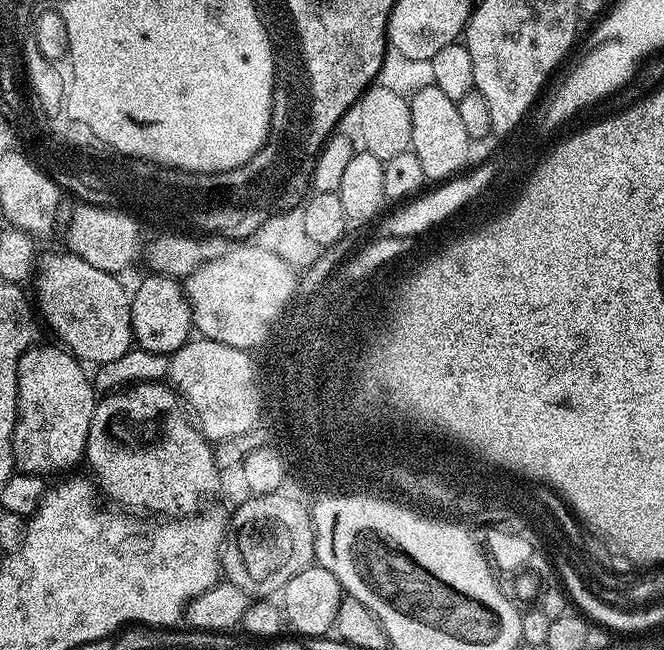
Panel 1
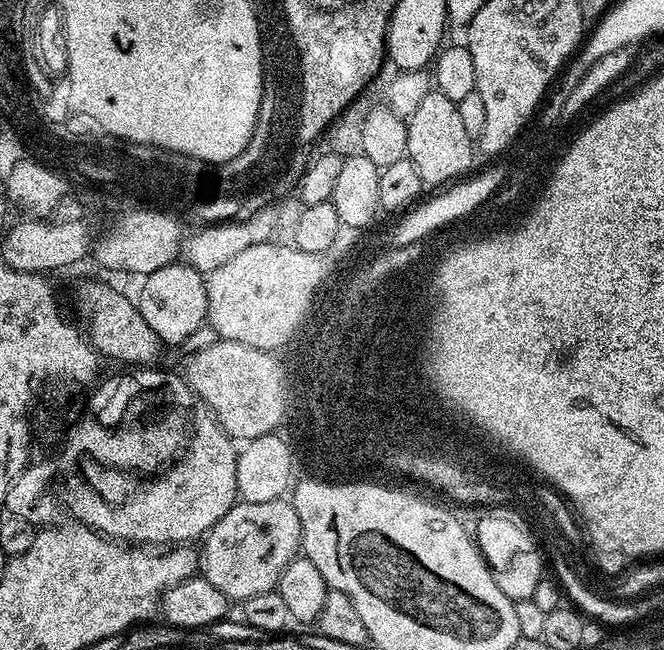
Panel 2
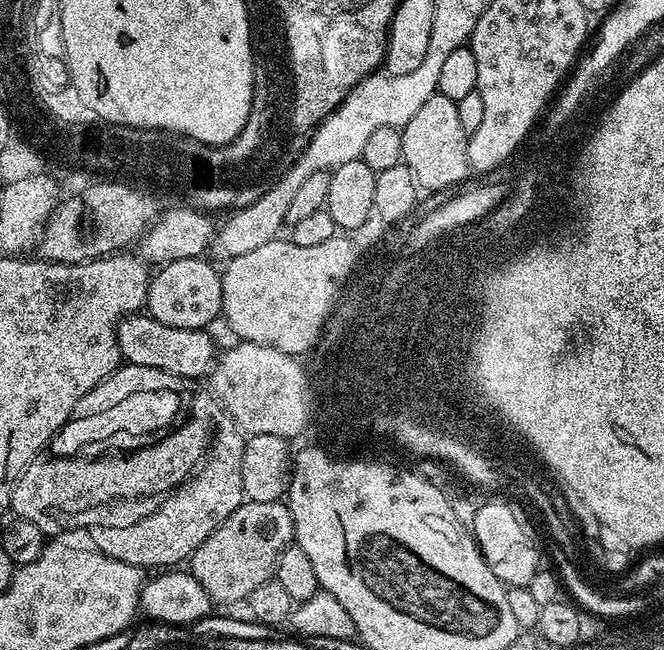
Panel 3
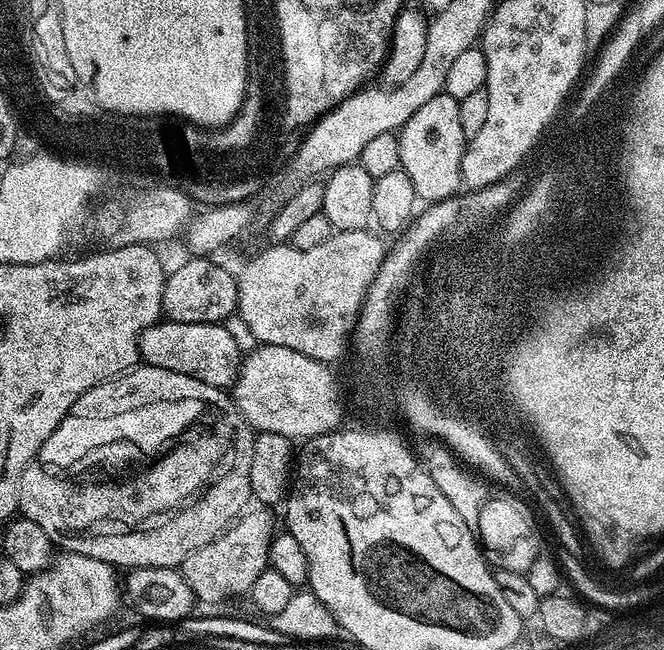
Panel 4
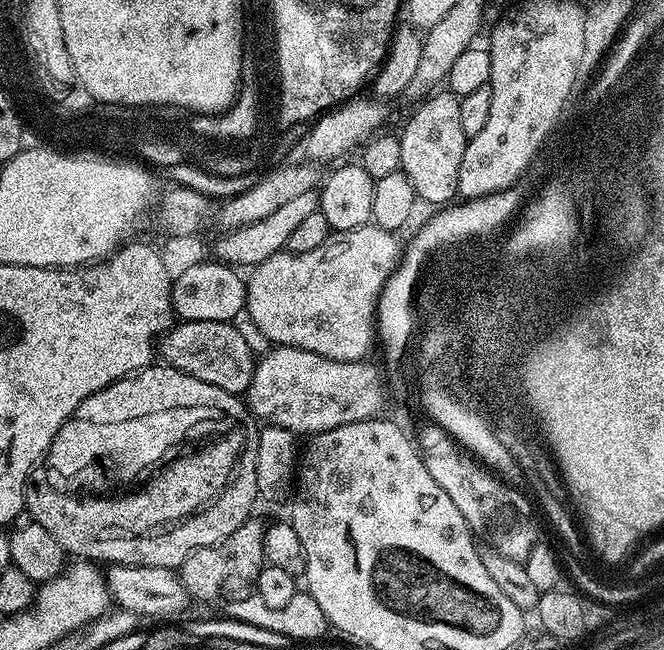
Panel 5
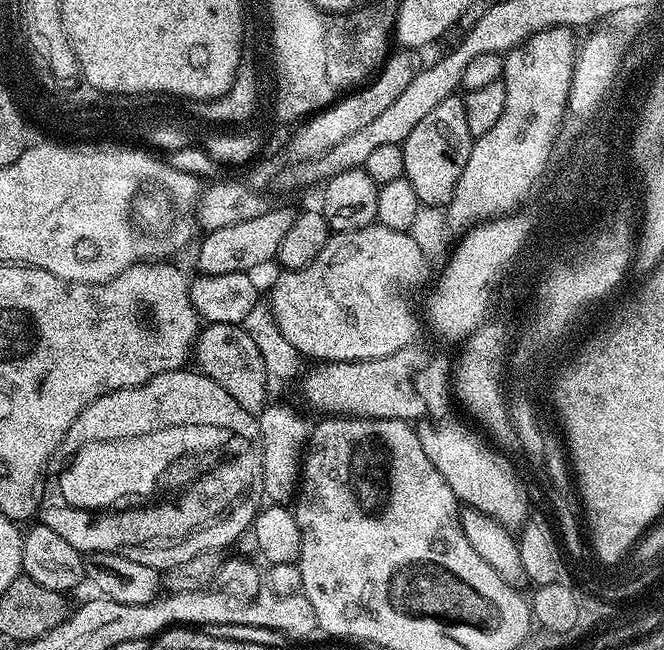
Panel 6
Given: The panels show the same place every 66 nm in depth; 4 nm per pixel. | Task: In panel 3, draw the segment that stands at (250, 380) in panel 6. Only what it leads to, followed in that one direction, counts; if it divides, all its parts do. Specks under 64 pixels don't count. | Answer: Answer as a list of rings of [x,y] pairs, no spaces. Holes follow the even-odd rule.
[[[142,312],[124,317],[117,324],[120,354],[127,363],[166,370],[184,379],[200,380],[211,375],[218,351],[209,334],[205,329],[166,326]]]

